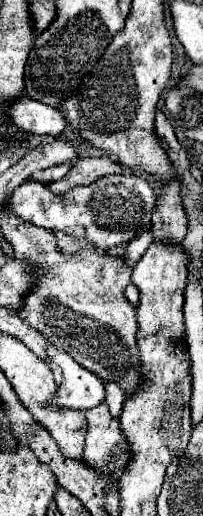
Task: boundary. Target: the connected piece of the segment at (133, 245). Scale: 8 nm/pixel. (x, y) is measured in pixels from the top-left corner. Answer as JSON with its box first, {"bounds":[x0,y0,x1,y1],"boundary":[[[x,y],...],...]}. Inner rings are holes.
{"bounds":[124,229,154,267],"boundary":[[[148,229],[148,231],[144,231],[142,235],[136,235],[136,239],[132,239],[130,243],[128,243],[128,251],[124,253],[124,259],[126,259],[126,263],[132,267],[132,265],[136,265],[136,261],[144,255],[144,251],[148,249],[148,245],[154,241],[154,235],[152,235],[152,229]]]}

